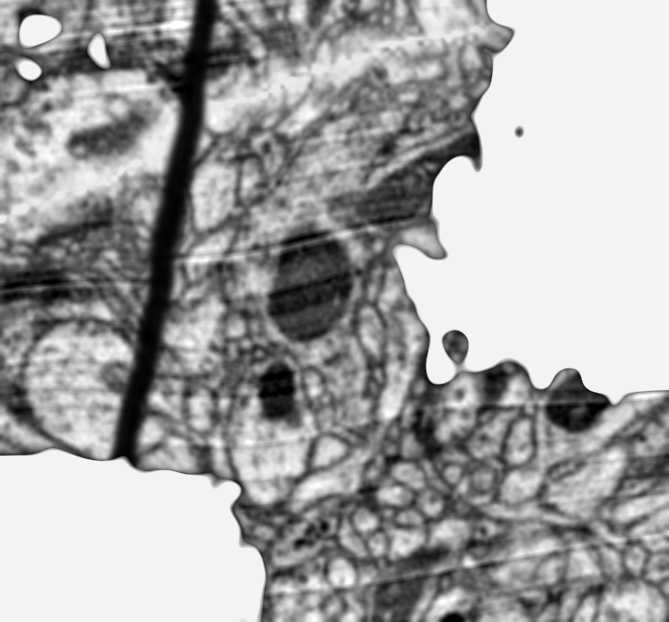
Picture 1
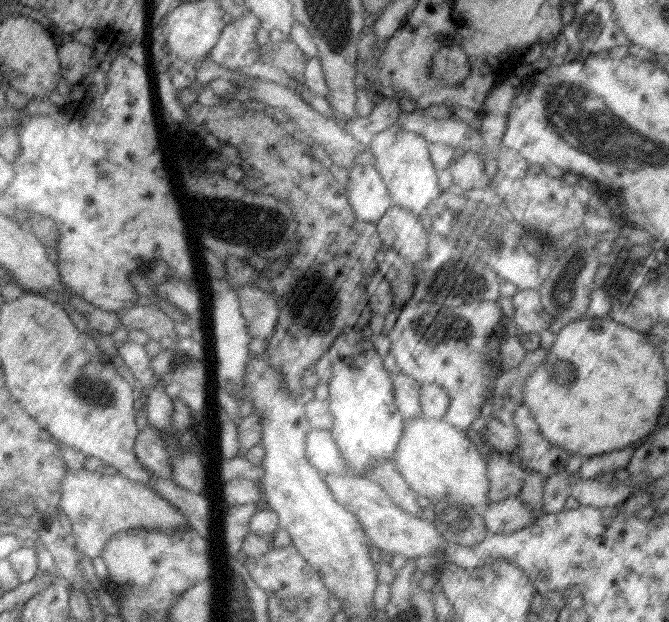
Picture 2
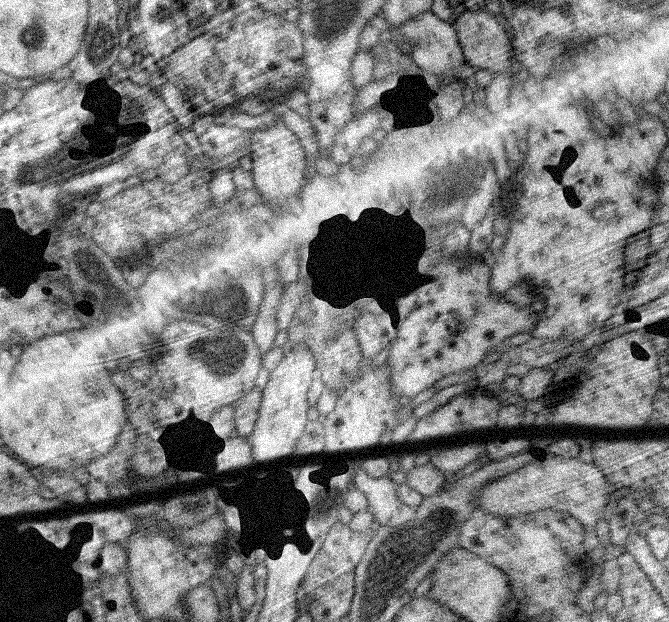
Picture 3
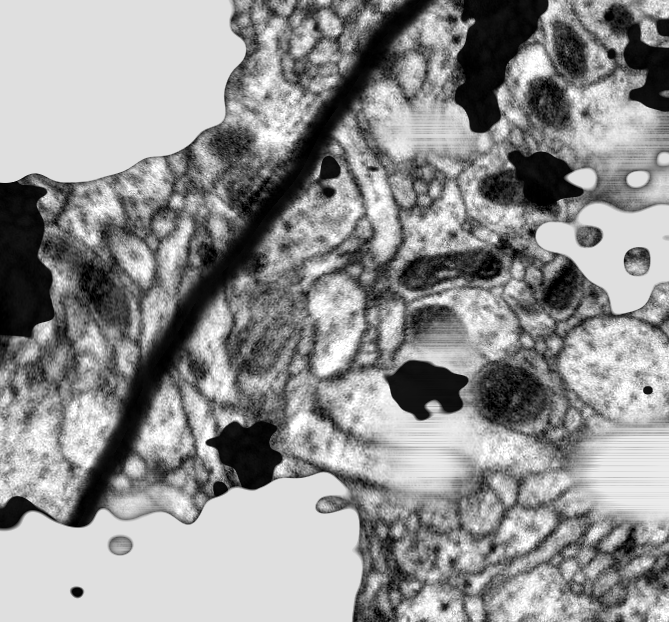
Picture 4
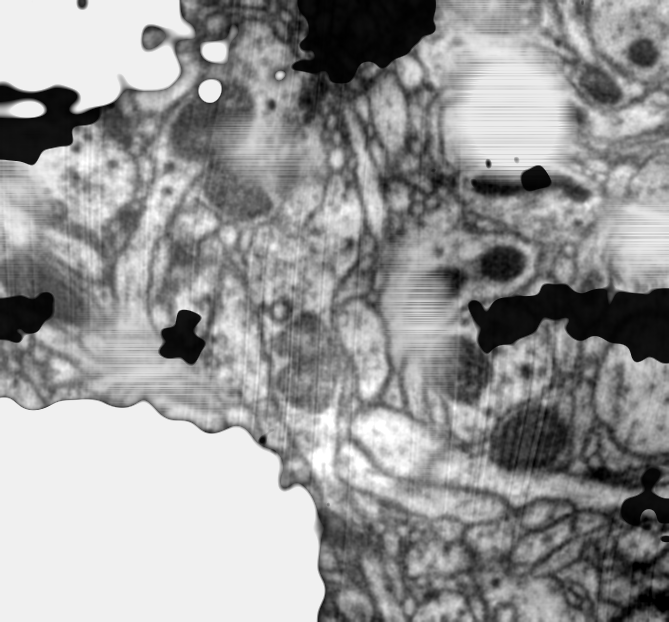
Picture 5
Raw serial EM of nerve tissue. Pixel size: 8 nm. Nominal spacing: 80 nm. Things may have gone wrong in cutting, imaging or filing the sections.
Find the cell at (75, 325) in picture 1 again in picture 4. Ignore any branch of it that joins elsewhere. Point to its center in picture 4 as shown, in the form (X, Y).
(623, 365)

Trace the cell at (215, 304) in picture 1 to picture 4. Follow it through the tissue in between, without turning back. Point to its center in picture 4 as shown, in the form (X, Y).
(467, 326)

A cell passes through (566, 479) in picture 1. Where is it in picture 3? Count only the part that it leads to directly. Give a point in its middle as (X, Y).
(572, 486)

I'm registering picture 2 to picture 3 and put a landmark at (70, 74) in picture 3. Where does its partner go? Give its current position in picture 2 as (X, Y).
(624, 54)

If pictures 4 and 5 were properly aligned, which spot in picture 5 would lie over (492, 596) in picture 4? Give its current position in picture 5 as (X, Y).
(498, 604)

